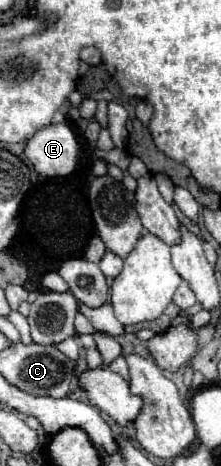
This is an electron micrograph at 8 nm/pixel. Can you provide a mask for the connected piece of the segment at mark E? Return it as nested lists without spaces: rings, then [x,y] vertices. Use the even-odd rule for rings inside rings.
[[[49,124],[27,142],[25,156],[43,176],[69,176],[79,160],[79,142],[67,124]]]

